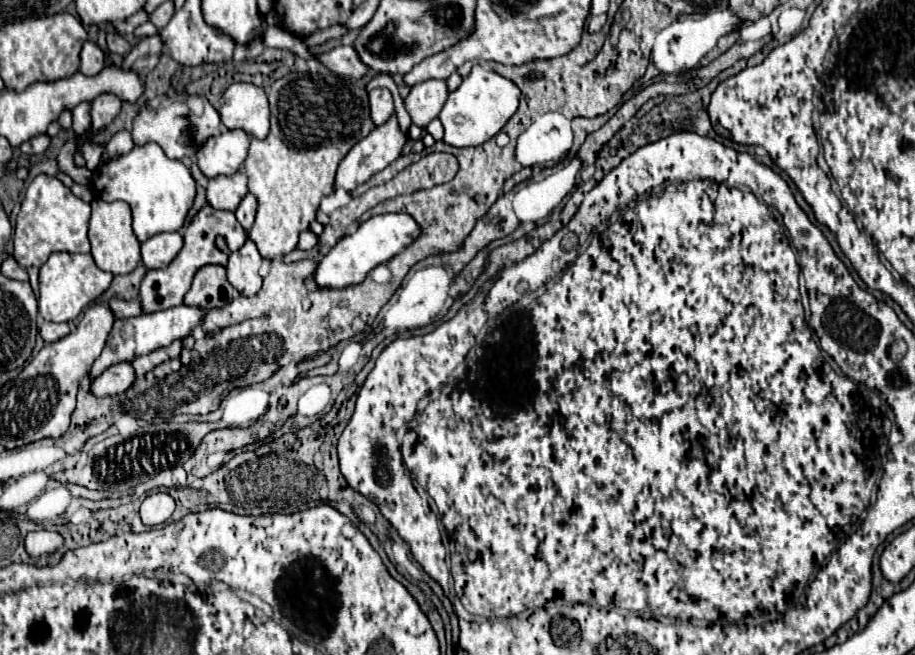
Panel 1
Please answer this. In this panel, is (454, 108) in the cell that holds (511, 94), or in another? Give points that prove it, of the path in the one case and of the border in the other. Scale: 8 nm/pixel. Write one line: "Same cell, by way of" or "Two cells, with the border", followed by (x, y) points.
Same cell, by way of (482, 105)

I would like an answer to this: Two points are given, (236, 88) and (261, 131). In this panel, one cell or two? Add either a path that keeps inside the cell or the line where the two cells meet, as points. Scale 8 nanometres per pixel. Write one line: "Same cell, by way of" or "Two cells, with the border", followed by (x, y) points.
Same cell, by way of (249, 110)

